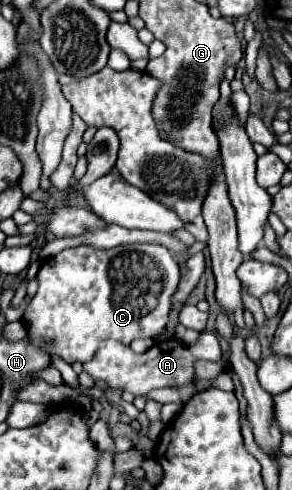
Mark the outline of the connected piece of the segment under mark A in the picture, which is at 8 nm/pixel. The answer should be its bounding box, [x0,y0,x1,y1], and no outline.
[84,333,222,395]

